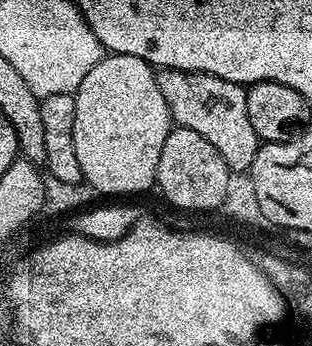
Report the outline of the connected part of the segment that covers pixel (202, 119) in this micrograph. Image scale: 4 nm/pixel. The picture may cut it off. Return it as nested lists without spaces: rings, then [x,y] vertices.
[[[171,68],[161,69],[157,77],[160,94],[164,94],[164,102],[168,102],[171,121],[179,128],[196,130],[196,134],[212,142],[231,173],[245,173],[252,166],[260,143],[256,130],[252,130],[252,122],[248,122],[246,88],[212,74]]]

